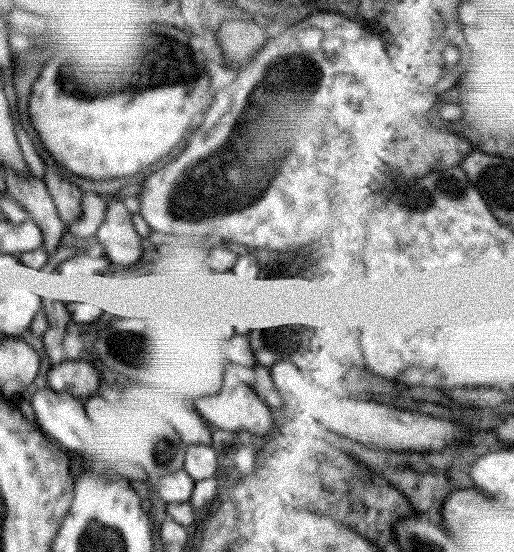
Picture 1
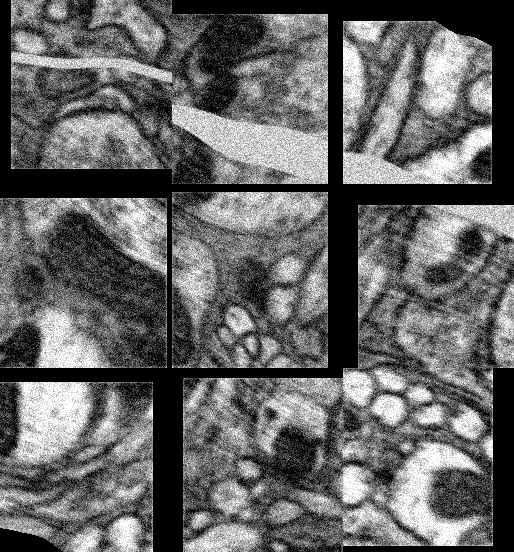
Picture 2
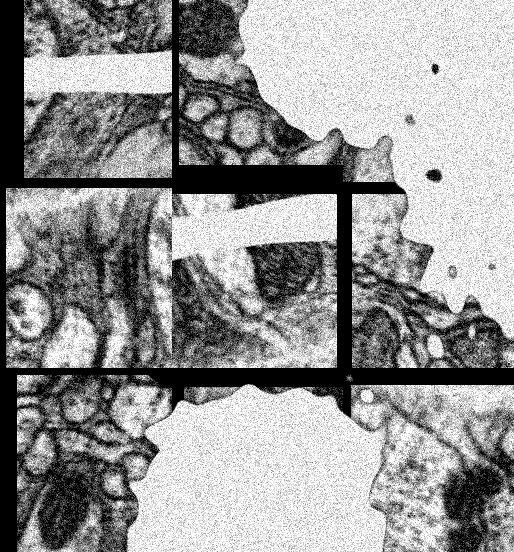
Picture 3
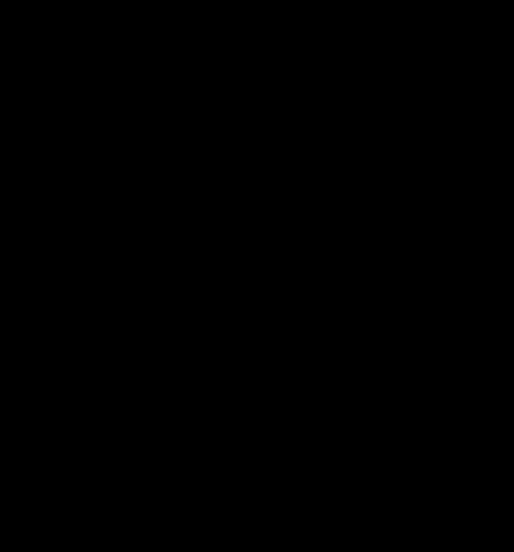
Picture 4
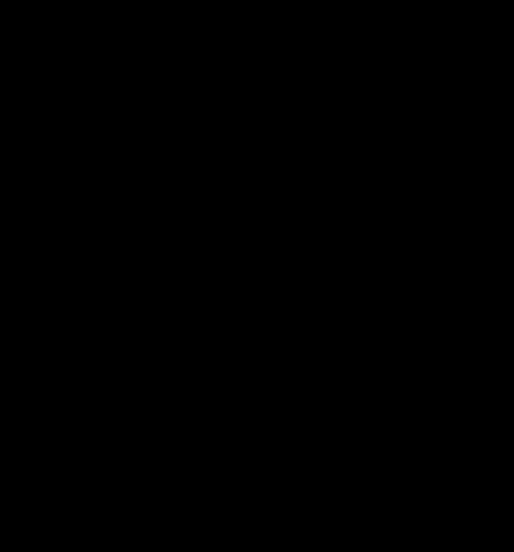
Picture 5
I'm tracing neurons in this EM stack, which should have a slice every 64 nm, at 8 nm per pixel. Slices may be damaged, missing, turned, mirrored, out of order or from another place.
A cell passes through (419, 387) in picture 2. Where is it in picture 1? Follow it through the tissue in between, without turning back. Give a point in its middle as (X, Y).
(184, 513)

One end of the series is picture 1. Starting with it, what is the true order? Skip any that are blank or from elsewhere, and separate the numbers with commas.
1, 3, 2

